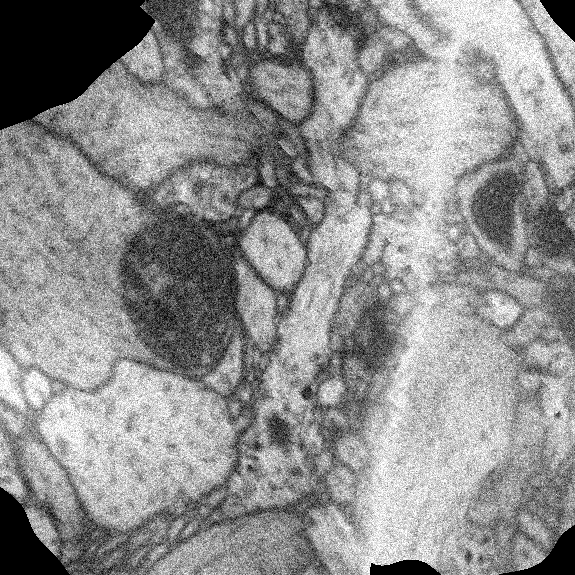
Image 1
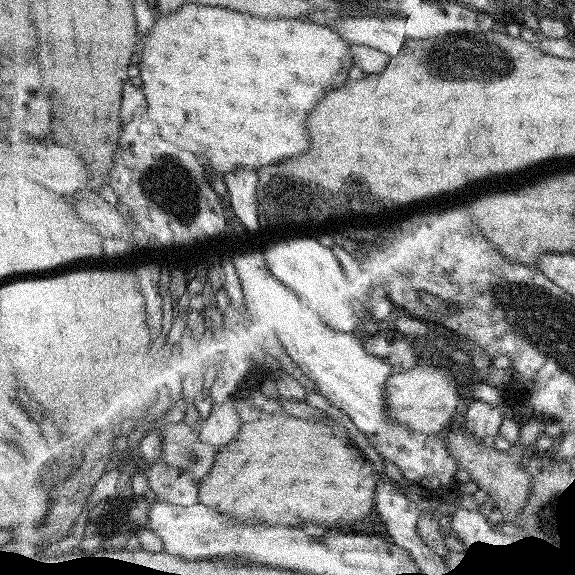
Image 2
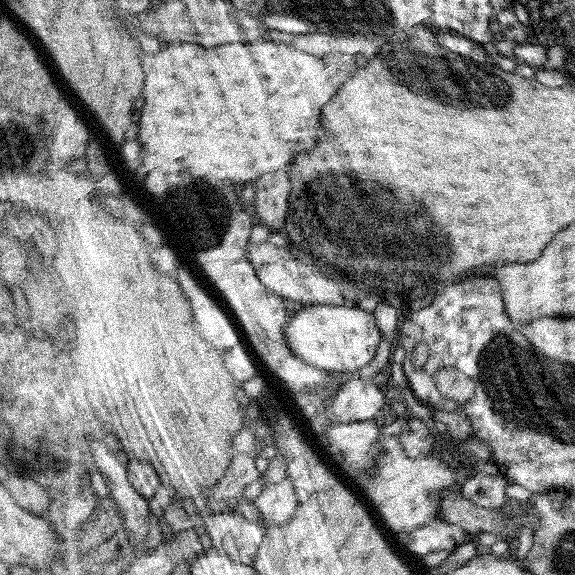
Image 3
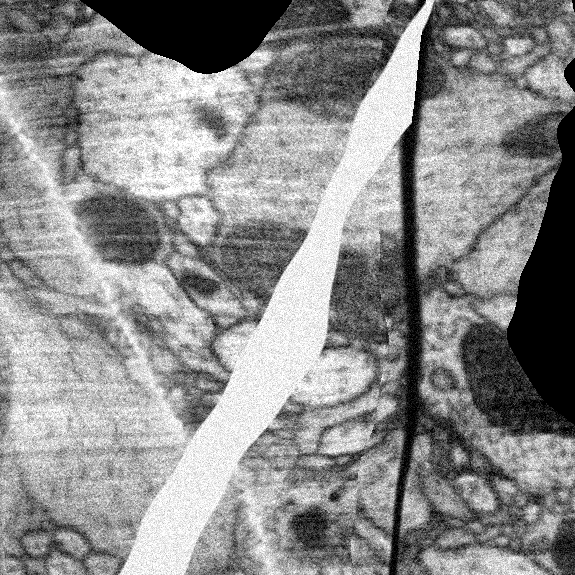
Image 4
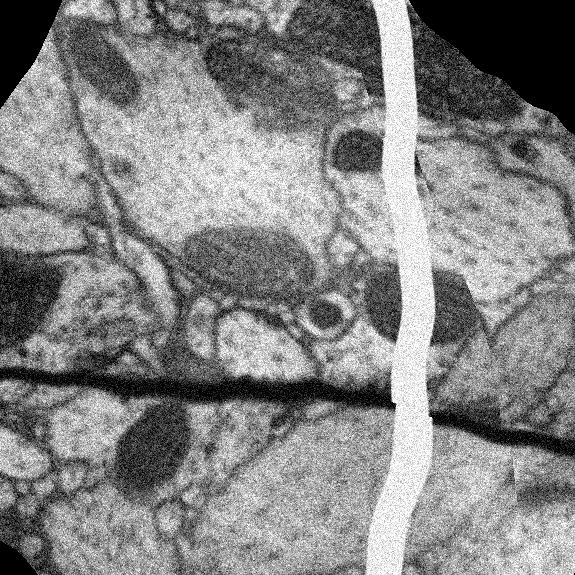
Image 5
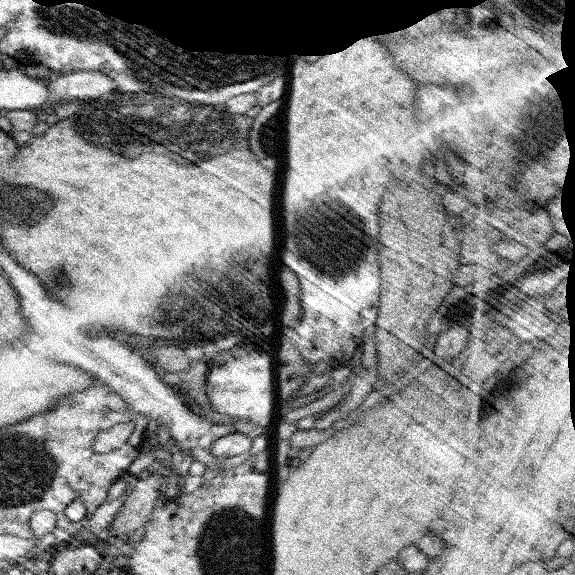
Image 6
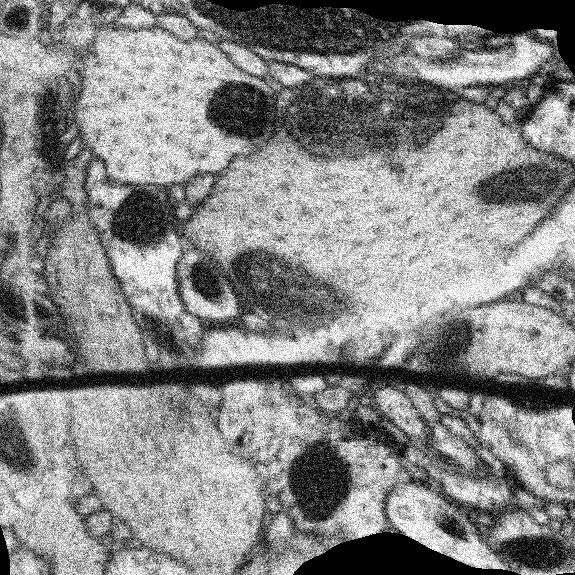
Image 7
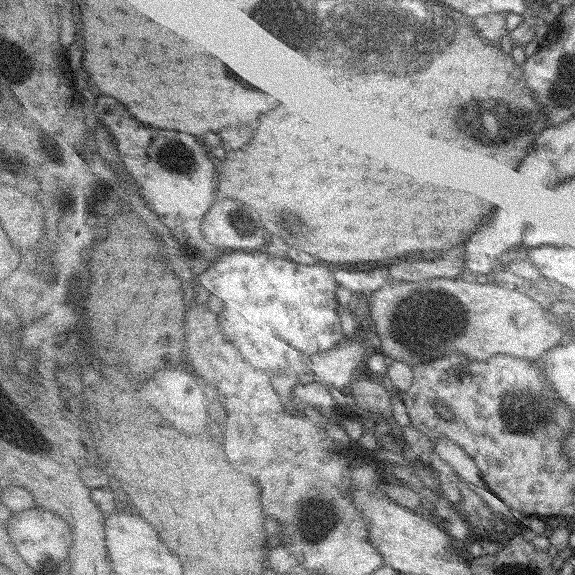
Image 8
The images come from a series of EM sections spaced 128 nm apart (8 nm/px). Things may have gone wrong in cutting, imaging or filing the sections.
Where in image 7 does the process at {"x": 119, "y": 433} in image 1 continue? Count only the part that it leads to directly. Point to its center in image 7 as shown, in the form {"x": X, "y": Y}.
{"x": 165, "y": 111}

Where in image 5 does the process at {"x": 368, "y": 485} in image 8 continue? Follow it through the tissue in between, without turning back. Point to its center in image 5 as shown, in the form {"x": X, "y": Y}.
{"x": 1, "y": 449}

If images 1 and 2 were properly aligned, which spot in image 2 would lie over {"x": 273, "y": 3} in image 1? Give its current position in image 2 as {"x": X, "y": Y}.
{"x": 514, "y": 444}

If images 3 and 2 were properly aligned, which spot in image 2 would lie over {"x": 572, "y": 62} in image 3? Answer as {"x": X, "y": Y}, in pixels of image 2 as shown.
{"x": 574, "y": 35}

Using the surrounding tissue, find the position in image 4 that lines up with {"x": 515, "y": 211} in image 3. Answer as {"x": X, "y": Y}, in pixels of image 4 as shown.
{"x": 441, "y": 211}

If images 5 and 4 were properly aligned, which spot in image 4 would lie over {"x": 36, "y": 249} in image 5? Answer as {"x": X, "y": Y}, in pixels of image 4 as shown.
{"x": 497, "y": 330}

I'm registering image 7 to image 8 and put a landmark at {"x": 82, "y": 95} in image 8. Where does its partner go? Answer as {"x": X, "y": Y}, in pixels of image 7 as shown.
{"x": 60, "y": 158}

